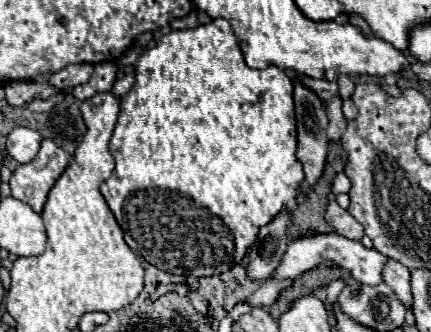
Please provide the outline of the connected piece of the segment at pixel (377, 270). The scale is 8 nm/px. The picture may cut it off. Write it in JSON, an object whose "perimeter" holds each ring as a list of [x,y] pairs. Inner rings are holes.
{"perimeter":[[[335,232],[331,234],[317,234],[317,236],[309,236],[309,238],[299,238],[299,240],[293,240],[279,264],[279,268],[275,270],[275,278],[297,278],[301,276],[301,272],[307,272],[307,270],[313,270],[317,268],[321,262],[325,260],[333,260],[337,266],[341,268],[347,268],[355,280],[363,282],[363,284],[369,284],[369,286],[377,286],[383,282],[383,266],[387,262],[387,258],[377,252],[375,248],[367,250],[361,242],[357,240],[349,240],[349,238],[343,238]]]}

